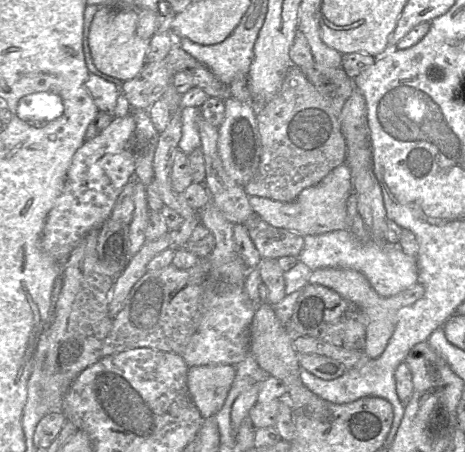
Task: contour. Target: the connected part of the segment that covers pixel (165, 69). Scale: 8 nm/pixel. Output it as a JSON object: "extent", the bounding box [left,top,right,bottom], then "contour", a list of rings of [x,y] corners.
{"extent":[121,41,200,110],"contour":[[[175,41],[162,61],[145,63],[139,74],[121,85],[121,92],[132,109],[148,110],[161,98],[176,72],[193,70],[200,65]]]}

